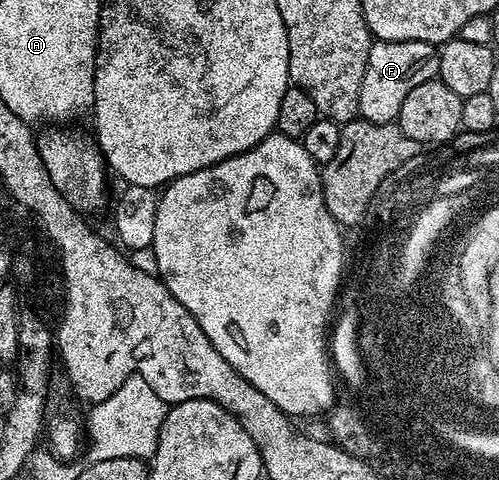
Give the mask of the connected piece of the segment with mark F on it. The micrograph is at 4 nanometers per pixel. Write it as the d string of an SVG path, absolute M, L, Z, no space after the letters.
M374 40L368 54L368 66L364 70L364 82L360 82L360 106L358 116L373 124L395 123L400 114L400 106L404 106L404 98L412 91L412 86L428 79L429 70L436 60L435 45L428 42L392 42L391 40Z

